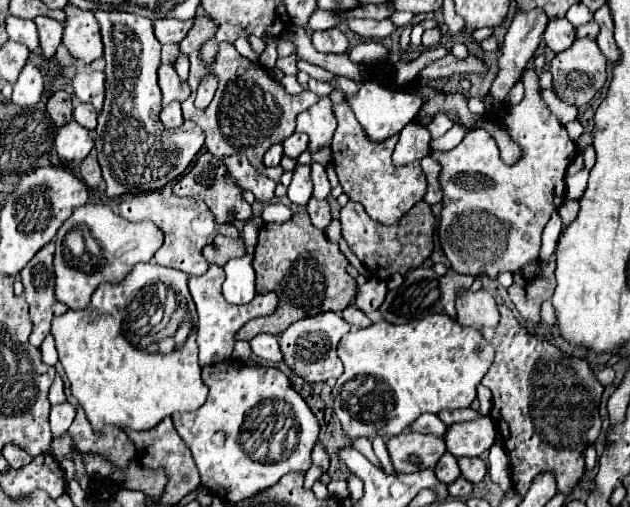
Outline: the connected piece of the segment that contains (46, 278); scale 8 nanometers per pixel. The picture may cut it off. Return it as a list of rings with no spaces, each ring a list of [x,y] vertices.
[[[48,243],[20,271],[24,297],[30,305],[30,317],[34,323],[32,333],[30,333],[30,343],[34,347],[40,347],[44,337],[50,333],[52,319],[68,311],[68,305],[56,301],[54,297],[52,261],[54,261],[54,243]]]

